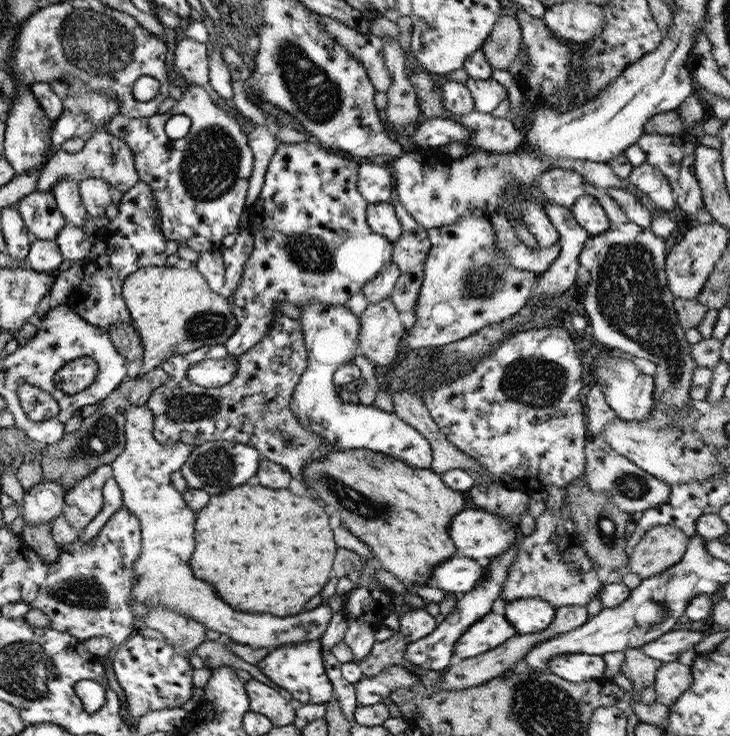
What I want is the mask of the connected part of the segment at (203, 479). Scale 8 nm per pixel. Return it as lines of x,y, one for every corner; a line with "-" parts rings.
215,440
200,442
179,471
185,478
188,488
196,488
211,495
218,495
228,492
236,485
248,482
258,472
260,463
259,452
256,449
244,444

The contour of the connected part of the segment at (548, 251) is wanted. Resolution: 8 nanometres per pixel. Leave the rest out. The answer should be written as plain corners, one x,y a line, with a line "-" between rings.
493,214
491,220
497,233
495,251
510,259
510,267
541,275
558,258
561,252
560,238
549,248
531,250
518,239
508,218
501,214

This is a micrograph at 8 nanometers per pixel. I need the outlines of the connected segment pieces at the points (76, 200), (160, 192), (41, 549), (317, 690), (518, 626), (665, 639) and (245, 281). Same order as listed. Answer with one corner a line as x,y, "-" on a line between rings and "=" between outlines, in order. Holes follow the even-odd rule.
64,178
52,192
57,208
64,217
65,224
84,229
87,211
81,202
79,184
74,180
=
198,88
183,90
182,96
175,106
165,113
151,117
128,116
126,113
114,116
102,131
106,131
128,144
134,152
135,168
139,181
148,184
155,195
159,213
162,218
161,230
168,241
183,243
184,247
198,253
212,251
221,247
221,241
228,234
237,234
240,217
246,208
247,191
253,172
254,156
249,145
247,133
230,115
214,114
214,106
208,108
206,94
198,94
-
177,114
185,114
192,124
184,138
172,140
165,132
166,121
=
44,522
44,524
38,524
38,526
34,526
34,524
24,524
21,533
22,540
24,540
46,564
58,562
58,556
60,556
60,547
52,538
50,531
51,524
=
320,639
290,644
270,651
258,662
257,667
278,687
288,691
296,705
318,704
328,702
335,697
332,682
326,675
=
520,598
505,606
504,616
518,634
536,634
546,630
554,620
555,608
540,598
=
681,628
668,631
660,638
654,638
652,642
641,647
649,658
660,660
662,663
676,661
684,650
694,649
704,640
705,631
687,631
=
313,139
297,144
278,144
265,175
262,193
253,203
258,214
248,219
247,230
253,237
253,250
244,264
238,290
228,296
238,321
238,328
223,344
228,357
206,359
192,365
187,372
190,382
203,388
220,388
232,382
238,374
238,358
266,336
275,316
282,316
274,309
276,301
287,300
298,307
307,304
341,306
391,263
393,244
373,232
367,223
368,203
357,192
358,172
359,165
351,158
316,146

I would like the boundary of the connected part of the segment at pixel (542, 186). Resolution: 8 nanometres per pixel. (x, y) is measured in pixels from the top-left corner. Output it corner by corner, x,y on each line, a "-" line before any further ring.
560,168
542,172
535,182
538,192
546,198
546,202
568,209
580,196
585,195
585,184
587,183
582,176

